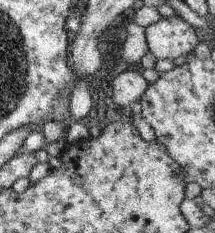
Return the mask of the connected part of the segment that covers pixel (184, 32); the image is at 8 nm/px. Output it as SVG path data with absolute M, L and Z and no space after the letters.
M161 17L143 29L147 50L156 60L175 60L197 46L194 27L179 17Z

